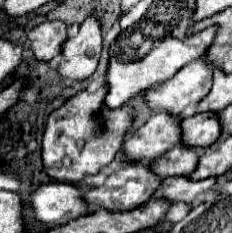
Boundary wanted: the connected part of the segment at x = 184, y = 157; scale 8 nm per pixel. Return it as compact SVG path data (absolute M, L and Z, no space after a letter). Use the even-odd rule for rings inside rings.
M179 144L177 148L165 152L155 164L153 172L161 178L167 176L189 176L197 168L197 158L201 156L199 148L189 148L185 144Z

